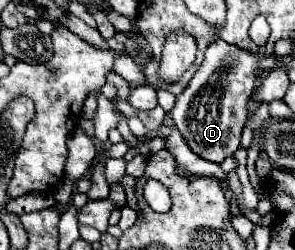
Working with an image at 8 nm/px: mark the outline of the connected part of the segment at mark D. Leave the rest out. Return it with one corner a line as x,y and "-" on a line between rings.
221,39
207,47
203,65
189,81
187,89
177,97
177,103
171,111
171,117
183,139
197,155
211,155
213,163
221,163
239,149
241,131
247,121
247,103
257,85
257,77
259,57
255,53
237,45
229,45

